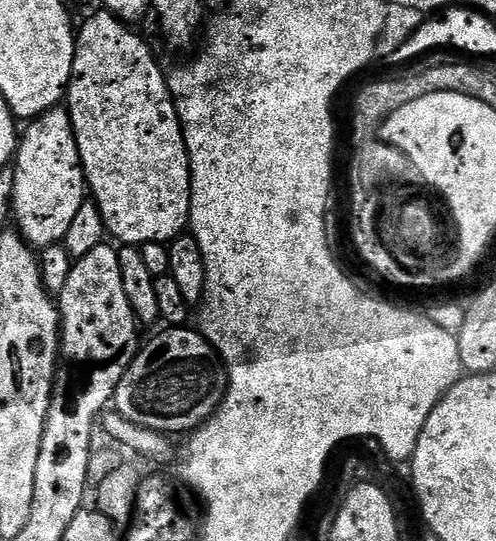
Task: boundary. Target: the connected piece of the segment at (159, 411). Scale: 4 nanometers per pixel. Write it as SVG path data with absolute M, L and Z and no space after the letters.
M170 326L141 345L114 391L112 408L128 421L165 434L189 433L207 420L226 397L226 365L201 331Z

